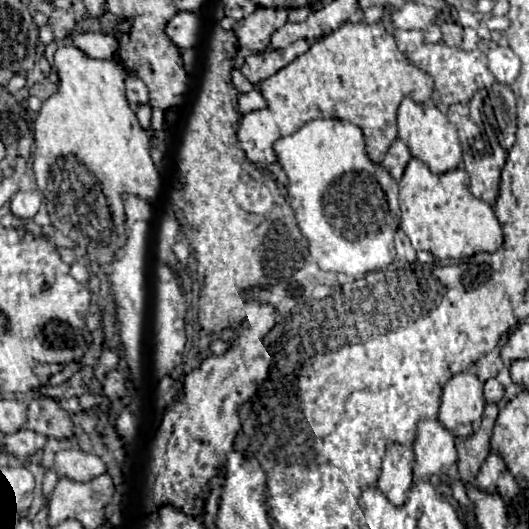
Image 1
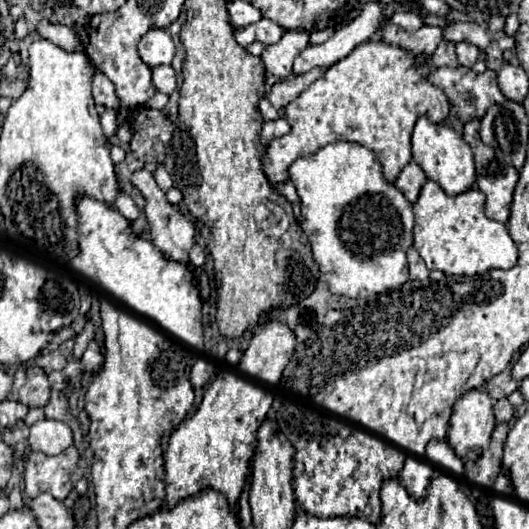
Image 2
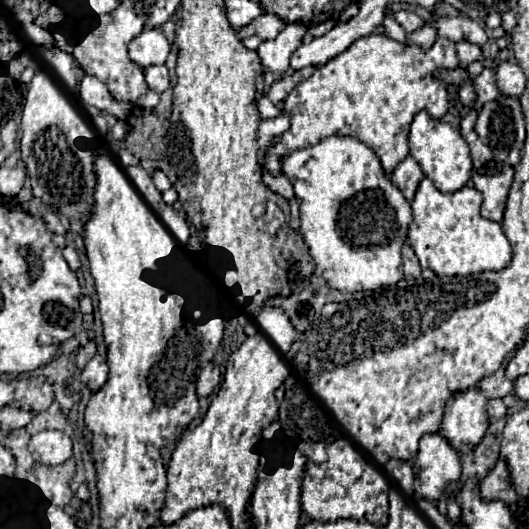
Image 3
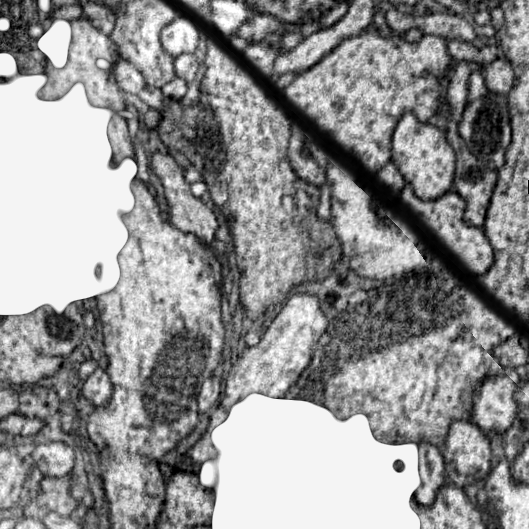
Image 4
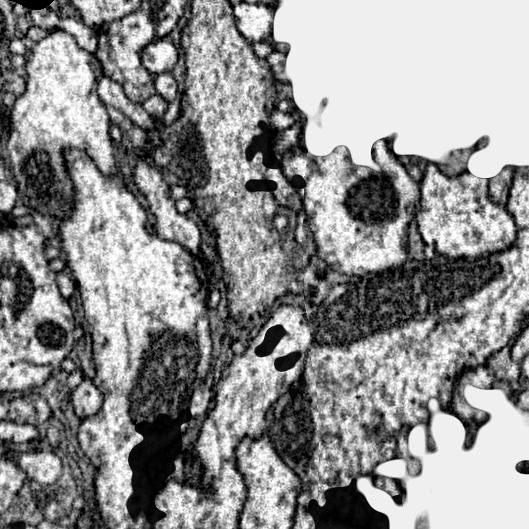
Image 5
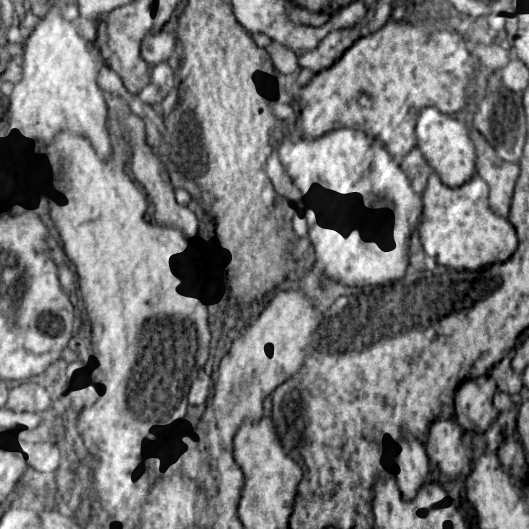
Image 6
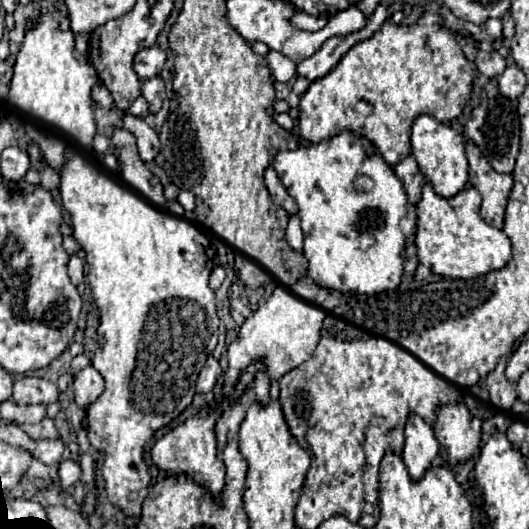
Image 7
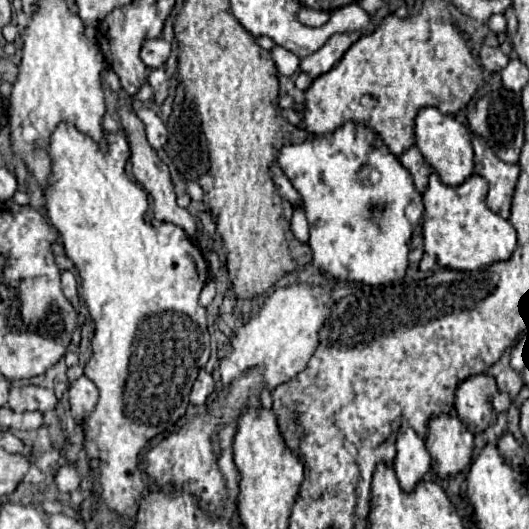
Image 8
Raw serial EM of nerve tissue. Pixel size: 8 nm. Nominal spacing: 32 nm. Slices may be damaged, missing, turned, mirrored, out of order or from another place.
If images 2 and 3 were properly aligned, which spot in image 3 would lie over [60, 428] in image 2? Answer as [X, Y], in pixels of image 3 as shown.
[62, 437]

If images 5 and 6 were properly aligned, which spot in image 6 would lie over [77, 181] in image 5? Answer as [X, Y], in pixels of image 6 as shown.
[75, 169]

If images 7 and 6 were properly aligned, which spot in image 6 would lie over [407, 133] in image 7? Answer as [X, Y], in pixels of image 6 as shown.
[412, 125]

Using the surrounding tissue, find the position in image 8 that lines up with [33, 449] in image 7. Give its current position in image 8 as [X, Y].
[29, 456]

